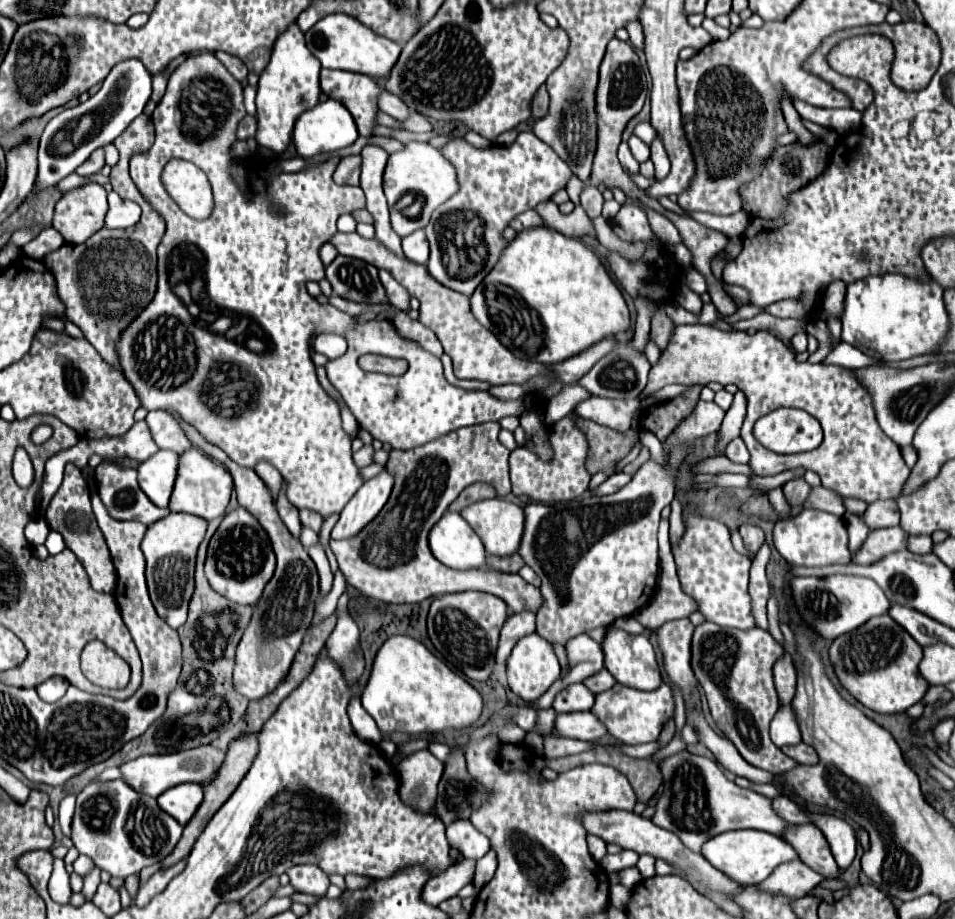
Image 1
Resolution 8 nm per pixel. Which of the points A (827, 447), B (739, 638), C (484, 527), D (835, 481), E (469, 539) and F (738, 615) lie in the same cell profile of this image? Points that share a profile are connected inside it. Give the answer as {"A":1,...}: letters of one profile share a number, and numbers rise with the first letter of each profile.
{"A":1,"B":2,"C":3,"D":1,"E":4,"F":5}

